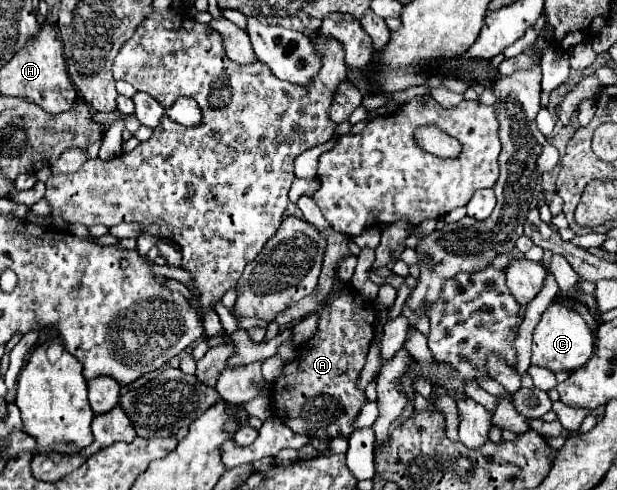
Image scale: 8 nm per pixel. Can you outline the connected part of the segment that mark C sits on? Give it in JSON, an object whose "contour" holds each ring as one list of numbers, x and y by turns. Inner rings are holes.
{"contour":[[552,302,544,310,538,326,534,328,532,364,544,366,552,372,562,372,562,370,574,372,588,362,592,352,594,352,594,336,590,332,590,328,586,326,584,318,574,308,570,308,562,302]]}

